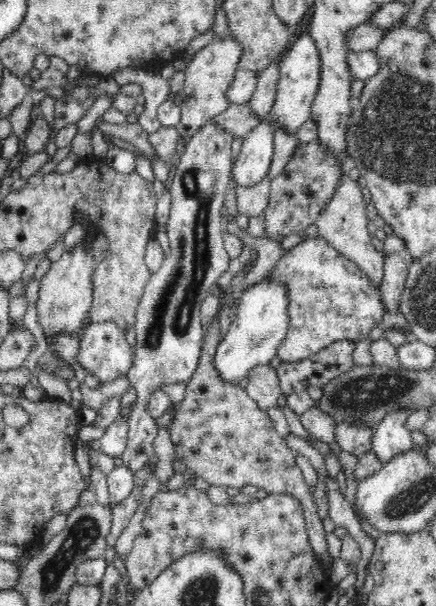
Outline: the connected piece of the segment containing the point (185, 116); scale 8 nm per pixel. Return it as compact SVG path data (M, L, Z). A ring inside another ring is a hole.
M215 35L209 44L197 51L191 60L184 64L184 85L177 101L181 110L181 119L175 125L181 139L184 141L191 139L199 127L212 121L214 117L229 107L231 103L225 99L225 89L235 79L241 53L241 46L237 43L235 36L221 38Z

